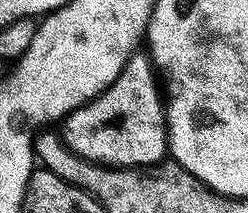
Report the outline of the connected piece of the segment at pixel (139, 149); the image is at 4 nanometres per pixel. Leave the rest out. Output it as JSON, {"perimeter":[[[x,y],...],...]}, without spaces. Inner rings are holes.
{"perimeter":[[[146,53],[135,54],[129,64],[117,76],[117,80],[99,98],[87,106],[75,110],[62,123],[61,135],[66,146],[85,161],[107,167],[149,167],[168,161],[169,139],[167,137],[167,108],[165,94],[161,89],[161,78],[157,67]]]}

